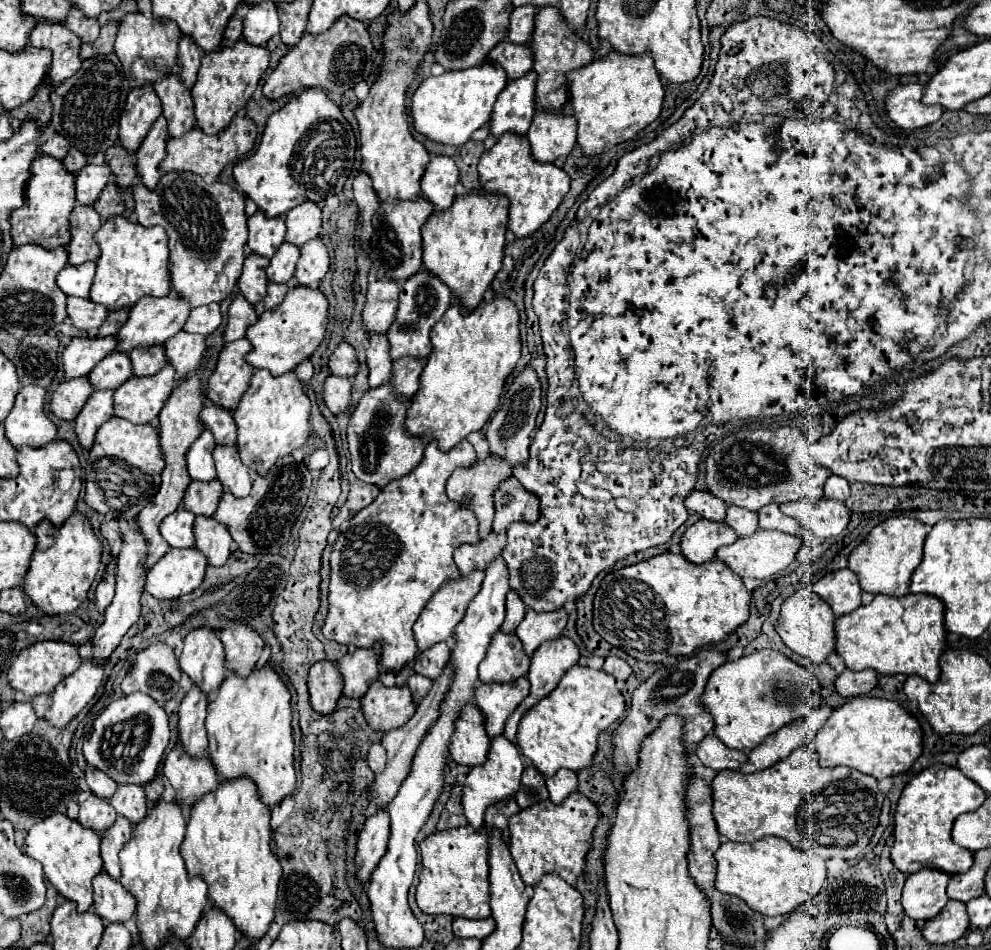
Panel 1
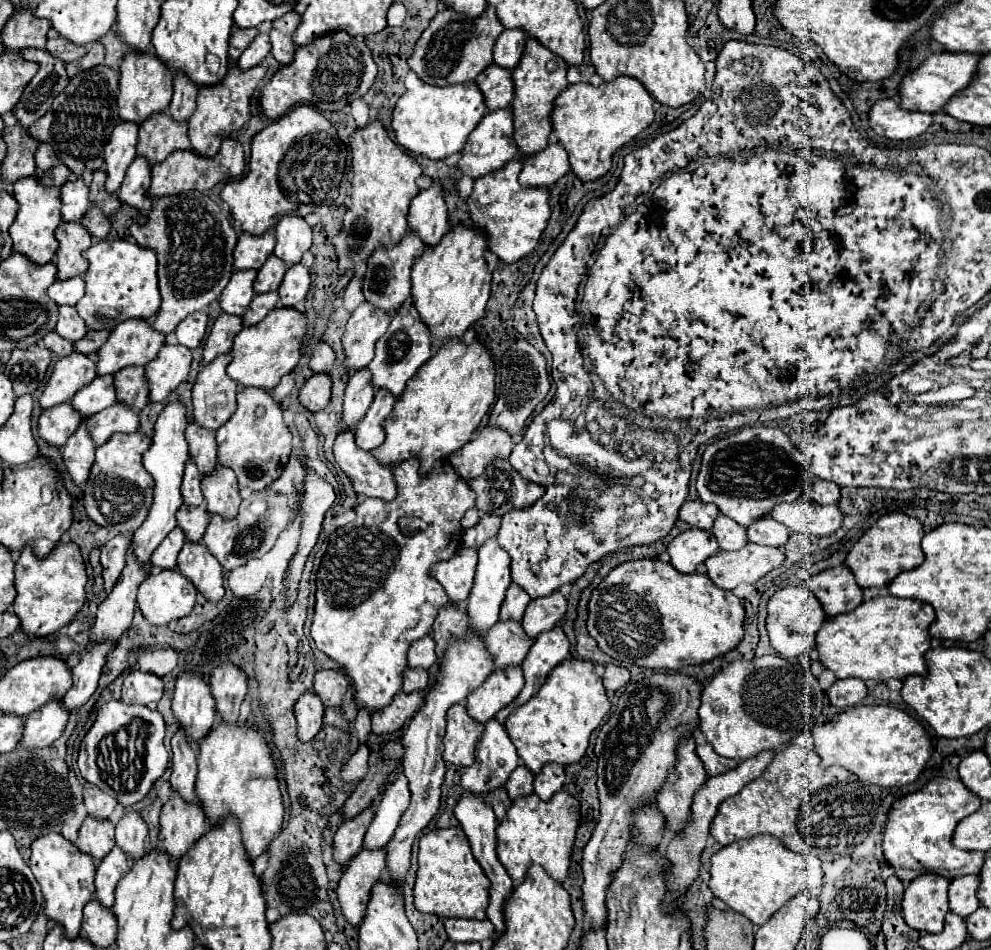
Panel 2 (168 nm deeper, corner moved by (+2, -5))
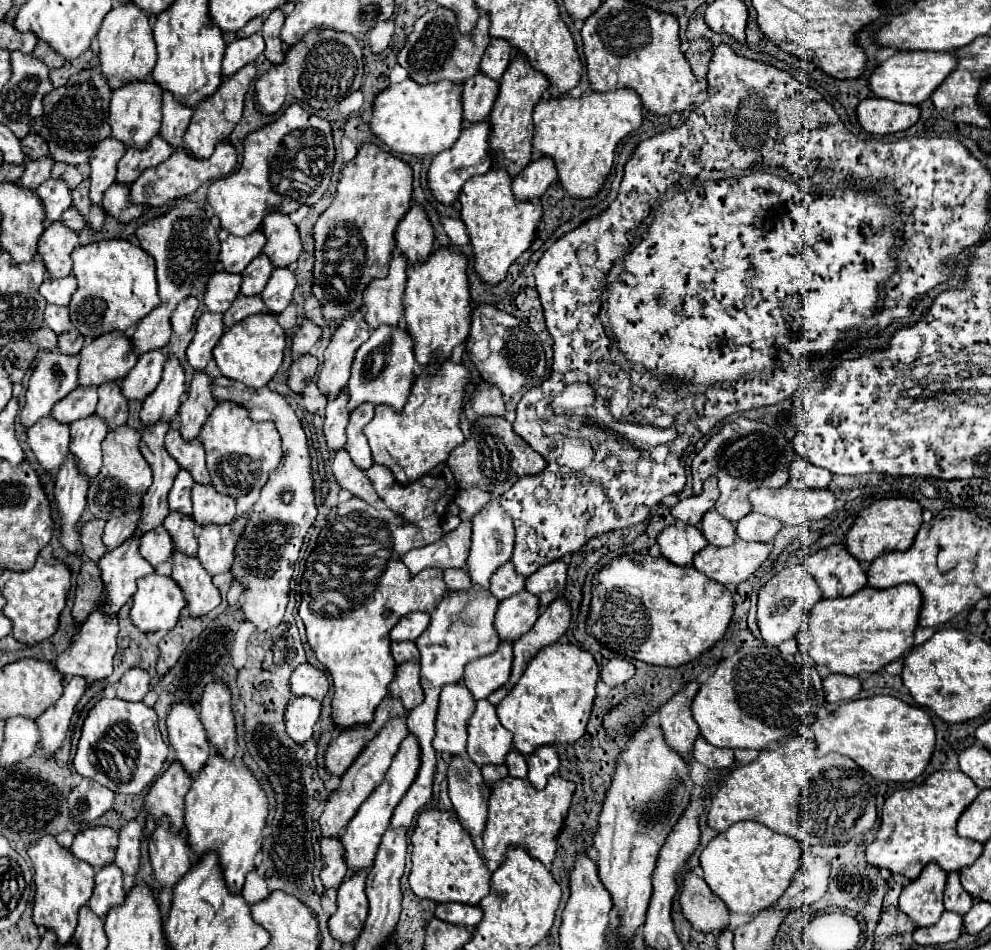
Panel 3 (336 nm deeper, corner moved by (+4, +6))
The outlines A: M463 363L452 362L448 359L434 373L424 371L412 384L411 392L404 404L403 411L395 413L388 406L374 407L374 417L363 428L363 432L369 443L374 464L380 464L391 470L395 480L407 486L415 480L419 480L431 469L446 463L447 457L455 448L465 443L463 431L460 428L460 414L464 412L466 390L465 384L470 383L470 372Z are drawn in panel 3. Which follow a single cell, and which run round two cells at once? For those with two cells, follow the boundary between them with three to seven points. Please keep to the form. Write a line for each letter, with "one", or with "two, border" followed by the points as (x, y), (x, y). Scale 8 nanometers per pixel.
A: one

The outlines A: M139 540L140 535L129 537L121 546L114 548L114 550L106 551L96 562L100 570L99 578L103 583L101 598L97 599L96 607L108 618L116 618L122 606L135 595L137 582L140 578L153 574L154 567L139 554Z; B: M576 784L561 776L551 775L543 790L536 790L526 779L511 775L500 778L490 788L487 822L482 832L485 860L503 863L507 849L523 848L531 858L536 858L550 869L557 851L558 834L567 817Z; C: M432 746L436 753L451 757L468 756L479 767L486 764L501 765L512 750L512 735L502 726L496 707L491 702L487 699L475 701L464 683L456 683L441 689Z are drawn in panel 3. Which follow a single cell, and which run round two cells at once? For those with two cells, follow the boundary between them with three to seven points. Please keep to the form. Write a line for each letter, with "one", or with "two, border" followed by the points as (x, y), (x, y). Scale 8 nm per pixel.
A: one
B: one
C: two, border (476, 701), (474, 703), (474, 710), (466, 722), (467, 738), (465, 753), (467, 755)

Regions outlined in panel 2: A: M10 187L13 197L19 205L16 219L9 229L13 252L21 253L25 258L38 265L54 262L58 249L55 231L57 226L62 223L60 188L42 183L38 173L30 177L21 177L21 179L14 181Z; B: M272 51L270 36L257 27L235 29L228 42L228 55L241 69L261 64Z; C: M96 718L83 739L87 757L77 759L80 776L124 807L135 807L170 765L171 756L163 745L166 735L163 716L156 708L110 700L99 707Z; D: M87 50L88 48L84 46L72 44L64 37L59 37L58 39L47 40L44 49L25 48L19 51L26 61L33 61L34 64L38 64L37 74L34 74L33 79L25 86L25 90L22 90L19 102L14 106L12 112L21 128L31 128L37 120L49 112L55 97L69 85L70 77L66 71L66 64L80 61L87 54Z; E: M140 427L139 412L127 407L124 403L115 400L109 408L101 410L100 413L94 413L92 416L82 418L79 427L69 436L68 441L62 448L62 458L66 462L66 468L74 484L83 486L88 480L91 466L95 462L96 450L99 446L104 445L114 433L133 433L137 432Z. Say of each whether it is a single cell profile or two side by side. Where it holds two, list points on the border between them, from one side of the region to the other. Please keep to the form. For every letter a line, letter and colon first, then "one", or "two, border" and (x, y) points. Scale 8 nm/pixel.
A: one
B: two, border (259, 33), (242, 51), (236, 62)
C: one
D: two, border (44, 47), (48, 52), (66, 63)
E: two, border (90, 416), (86, 426), (89, 429), (93, 442), (98, 447)

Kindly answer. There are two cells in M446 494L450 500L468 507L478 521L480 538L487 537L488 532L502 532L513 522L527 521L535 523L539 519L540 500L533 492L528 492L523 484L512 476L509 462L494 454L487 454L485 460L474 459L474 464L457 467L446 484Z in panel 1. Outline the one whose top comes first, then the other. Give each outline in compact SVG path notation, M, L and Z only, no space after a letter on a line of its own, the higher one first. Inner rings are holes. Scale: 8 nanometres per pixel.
M487 454L485 460L474 459L474 464L457 467L452 472L446 484L446 494L450 500L455 500L458 503L468 507L473 511L478 521L478 534L480 538L487 537L488 532L492 531L494 521L495 507L492 501L492 492L503 483L507 477L512 475L512 467L509 462L500 459L494 454Z
M512 475L492 492L492 501L495 507L492 532L506 531L516 521L535 523L541 515L539 497L528 492Z

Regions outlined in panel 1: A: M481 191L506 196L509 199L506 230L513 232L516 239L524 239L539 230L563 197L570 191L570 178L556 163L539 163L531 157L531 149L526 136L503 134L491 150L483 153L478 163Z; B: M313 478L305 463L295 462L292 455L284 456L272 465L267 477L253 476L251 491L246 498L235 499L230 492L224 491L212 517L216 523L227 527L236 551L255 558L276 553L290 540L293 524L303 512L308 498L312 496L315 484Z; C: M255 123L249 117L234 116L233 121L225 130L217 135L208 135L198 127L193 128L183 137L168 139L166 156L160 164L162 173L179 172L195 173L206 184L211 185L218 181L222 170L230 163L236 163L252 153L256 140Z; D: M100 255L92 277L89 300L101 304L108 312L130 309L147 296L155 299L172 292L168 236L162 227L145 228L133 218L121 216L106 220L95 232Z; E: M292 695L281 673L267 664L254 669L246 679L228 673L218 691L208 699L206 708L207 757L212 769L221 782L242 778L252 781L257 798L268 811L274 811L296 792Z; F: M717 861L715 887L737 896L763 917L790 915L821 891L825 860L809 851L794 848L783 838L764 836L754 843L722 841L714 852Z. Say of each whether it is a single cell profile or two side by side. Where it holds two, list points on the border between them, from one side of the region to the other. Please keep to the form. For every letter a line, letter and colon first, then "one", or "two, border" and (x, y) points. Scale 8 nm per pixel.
A: one
B: one
C: one
D: one
E: one
F: one

